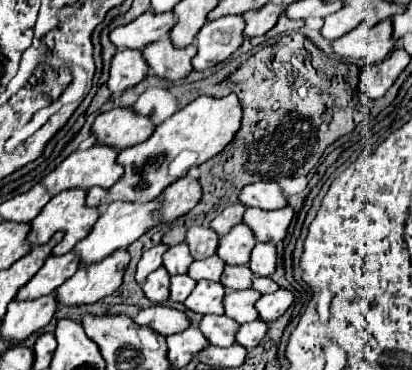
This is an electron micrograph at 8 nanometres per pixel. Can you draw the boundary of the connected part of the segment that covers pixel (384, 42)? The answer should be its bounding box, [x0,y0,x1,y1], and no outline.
[334,21,396,65]

